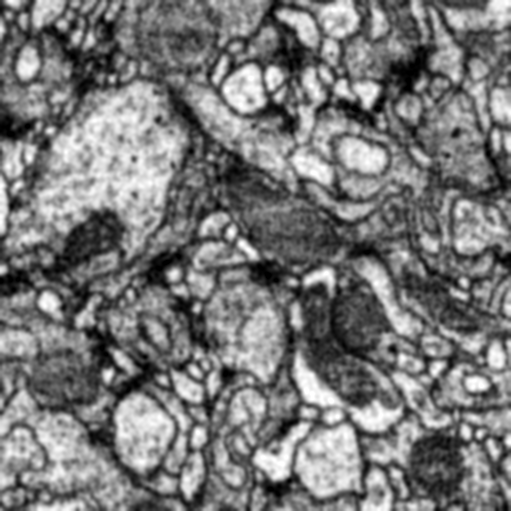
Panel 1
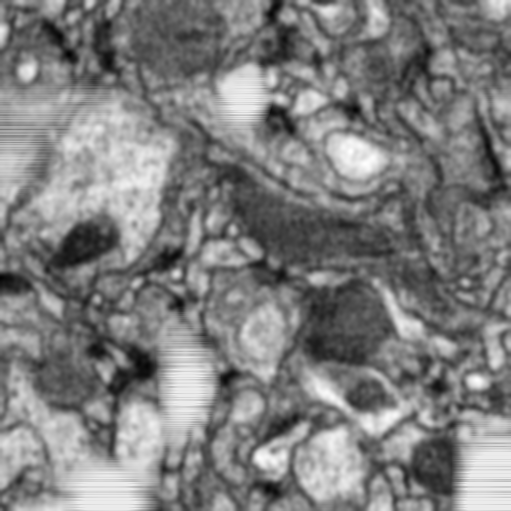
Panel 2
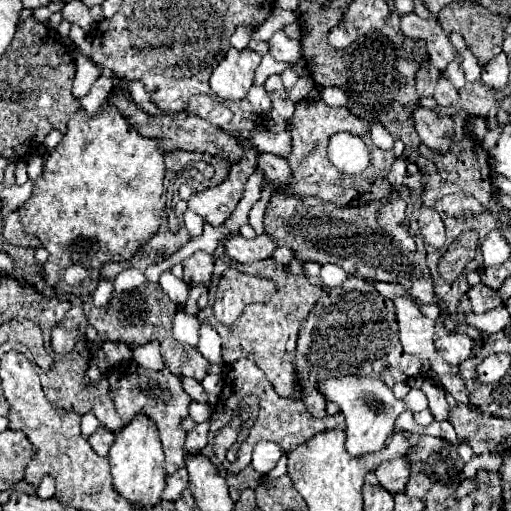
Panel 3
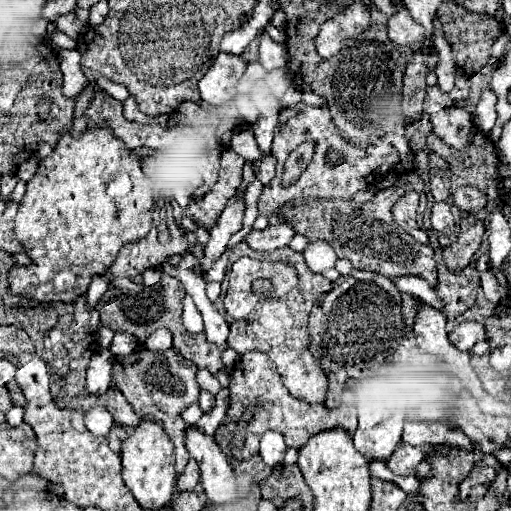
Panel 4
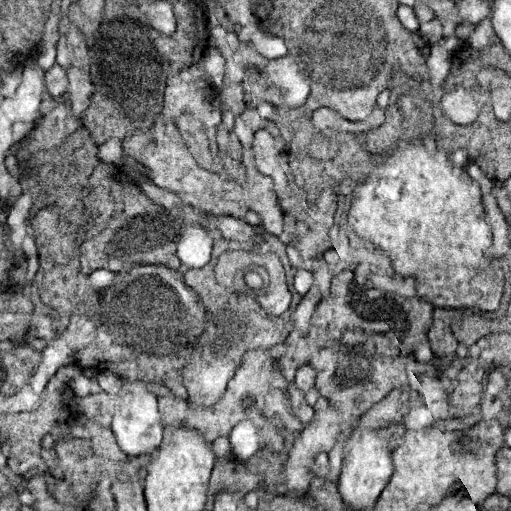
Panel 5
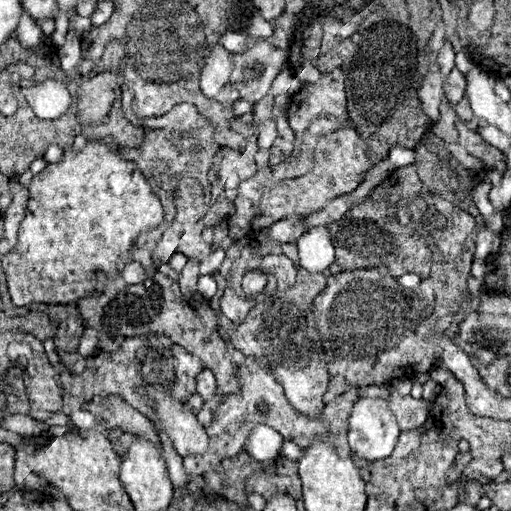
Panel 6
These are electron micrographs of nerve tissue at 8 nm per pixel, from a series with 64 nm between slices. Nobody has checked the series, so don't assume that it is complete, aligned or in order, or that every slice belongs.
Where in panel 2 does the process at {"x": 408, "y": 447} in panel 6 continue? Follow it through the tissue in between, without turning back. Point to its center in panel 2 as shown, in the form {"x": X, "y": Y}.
{"x": 397, "y": 477}

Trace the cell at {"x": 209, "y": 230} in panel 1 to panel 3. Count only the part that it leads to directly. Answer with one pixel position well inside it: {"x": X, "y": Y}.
{"x": 215, "y": 205}

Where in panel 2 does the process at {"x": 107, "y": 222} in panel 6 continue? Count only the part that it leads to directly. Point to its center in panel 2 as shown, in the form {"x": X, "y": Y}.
{"x": 96, "y": 196}

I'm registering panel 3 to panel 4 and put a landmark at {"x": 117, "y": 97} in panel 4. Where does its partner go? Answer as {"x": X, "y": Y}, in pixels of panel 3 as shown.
{"x": 128, "y": 89}

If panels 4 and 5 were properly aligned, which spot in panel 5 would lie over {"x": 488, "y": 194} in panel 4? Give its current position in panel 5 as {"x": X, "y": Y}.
{"x": 26, "y": 189}

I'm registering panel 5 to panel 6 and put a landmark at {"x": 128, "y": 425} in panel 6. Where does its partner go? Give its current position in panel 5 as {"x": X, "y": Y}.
{"x": 382, "y": 420}

